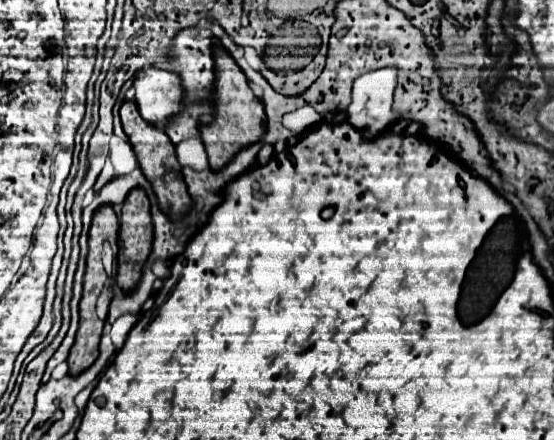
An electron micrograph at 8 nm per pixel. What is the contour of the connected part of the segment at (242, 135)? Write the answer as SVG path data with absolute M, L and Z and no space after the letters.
M215 44L215 120L209 126L201 126L201 138L209 156L209 166L219 172L231 162L235 152L259 142L265 134L265 110L263 102L257 100L249 88L249 82L241 68L231 60L231 56Z

